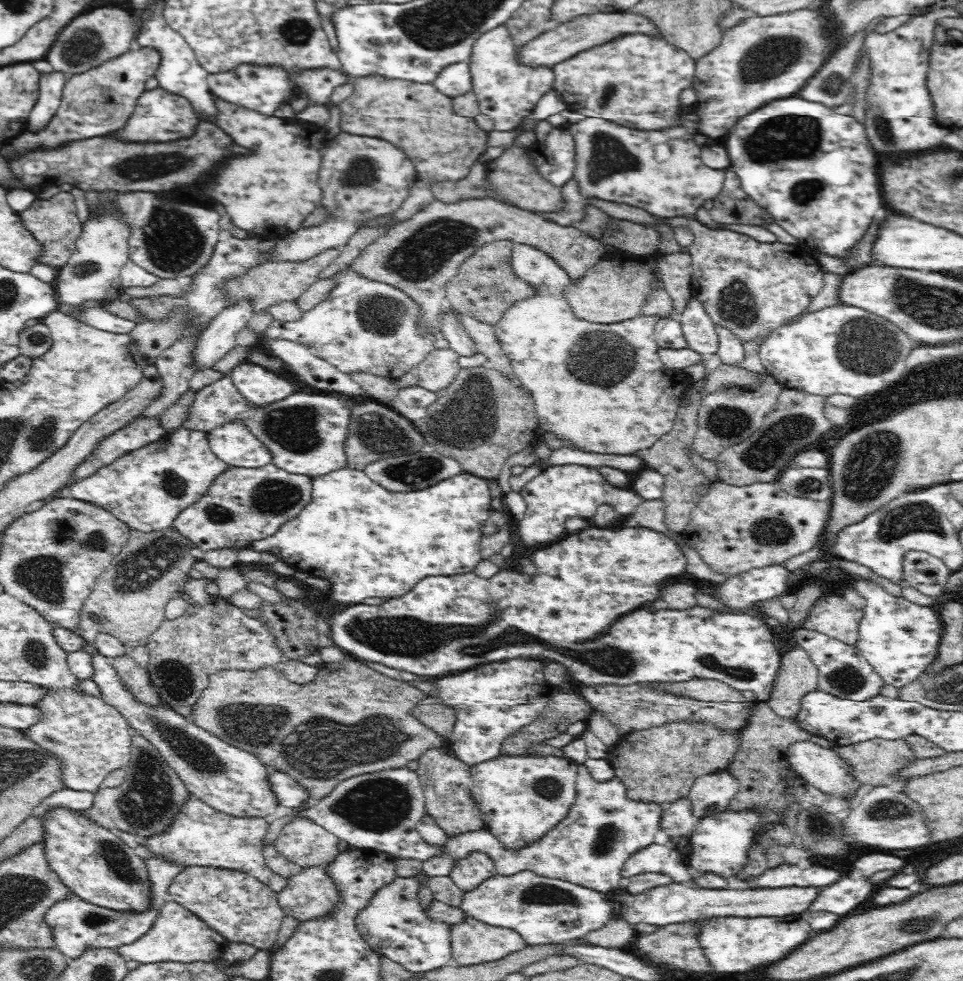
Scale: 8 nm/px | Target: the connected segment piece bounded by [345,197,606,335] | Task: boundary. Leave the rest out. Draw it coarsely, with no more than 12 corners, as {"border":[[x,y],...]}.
{"border":[[488,197],[434,200],[345,269],[390,284],[440,330],[467,258],[504,240],[574,281],[604,243]]}

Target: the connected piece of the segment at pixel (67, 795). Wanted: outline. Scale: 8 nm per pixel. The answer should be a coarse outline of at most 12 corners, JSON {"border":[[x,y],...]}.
{"border":[[66,787],[44,798],[31,816],[56,808],[81,812],[91,807],[92,791]]}

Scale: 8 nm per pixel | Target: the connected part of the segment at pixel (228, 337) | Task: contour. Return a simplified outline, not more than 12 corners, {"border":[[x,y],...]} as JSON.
{"border":[[254,303],[228,305],[201,332],[196,370],[212,367],[236,345]]}

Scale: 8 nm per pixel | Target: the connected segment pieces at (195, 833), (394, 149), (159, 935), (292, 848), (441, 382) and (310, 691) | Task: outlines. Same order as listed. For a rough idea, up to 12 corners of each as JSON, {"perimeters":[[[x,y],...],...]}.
{"perimeters":[[[192,795],[152,857],[246,872],[276,894],[270,819],[229,816]],[[344,131],[318,171],[326,220],[279,239],[271,262],[342,248],[409,195],[413,161]],[[166,900],[144,936],[115,949],[140,964],[209,963],[229,942]],[[301,816],[282,822],[273,846],[304,868],[325,866],[341,840]],[[453,349],[434,350],[414,370],[417,385],[446,389],[461,369]],[[323,662],[224,670],[192,722],[311,803],[450,738],[413,684]]]}

